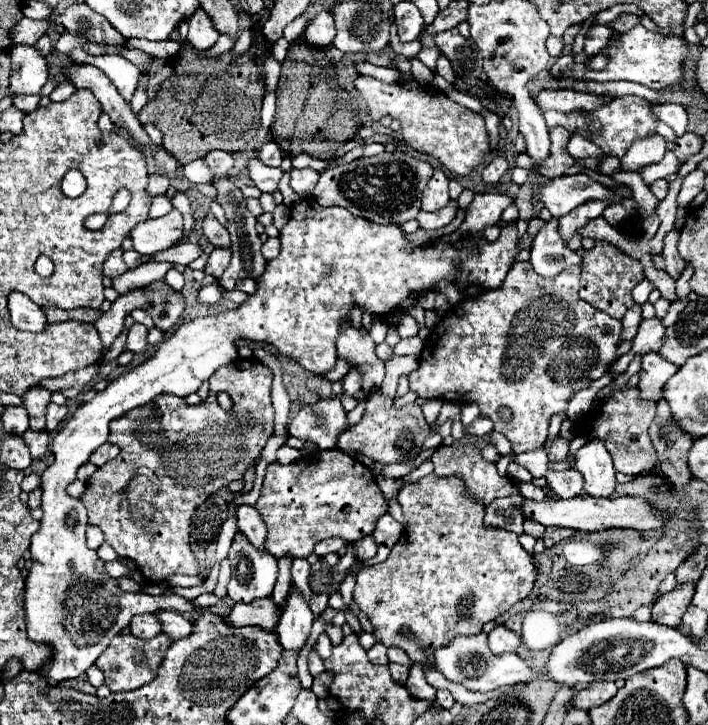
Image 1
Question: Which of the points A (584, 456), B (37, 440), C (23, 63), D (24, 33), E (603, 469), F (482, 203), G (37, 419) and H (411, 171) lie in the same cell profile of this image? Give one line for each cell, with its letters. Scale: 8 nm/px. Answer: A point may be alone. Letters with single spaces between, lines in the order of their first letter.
A E
B
C
D
F
G
H

